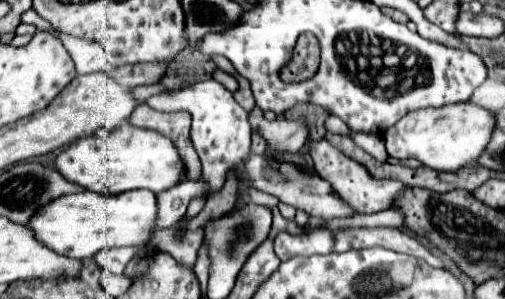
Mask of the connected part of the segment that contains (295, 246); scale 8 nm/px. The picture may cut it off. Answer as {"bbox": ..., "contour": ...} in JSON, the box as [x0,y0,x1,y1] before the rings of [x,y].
{"bbox":[275,229,335,261],"contour":[[[317,229],[309,235],[291,235],[281,231],[275,237],[275,253],[281,261],[291,257],[311,257],[311,255],[327,255],[333,253],[335,235],[329,229]]]}

